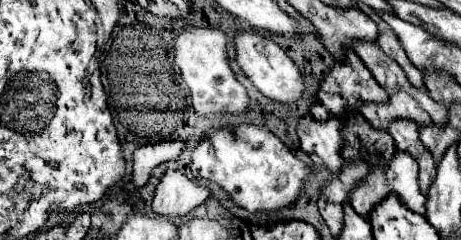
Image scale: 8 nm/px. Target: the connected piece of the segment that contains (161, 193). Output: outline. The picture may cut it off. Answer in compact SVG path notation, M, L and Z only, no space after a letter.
M166 171L156 187L152 209L156 215L184 217L192 215L198 205L208 199L208 189L198 187L180 171Z

